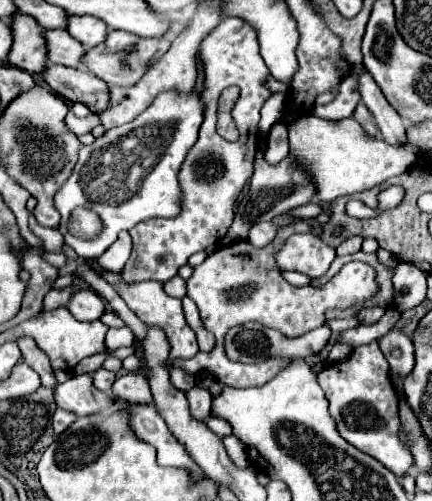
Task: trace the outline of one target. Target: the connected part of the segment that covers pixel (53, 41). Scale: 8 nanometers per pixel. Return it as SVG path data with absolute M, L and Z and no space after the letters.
M66 29L44 31L44 39L46 39L50 63L58 63L66 67L80 67L86 47L80 45L74 37L70 37Z

